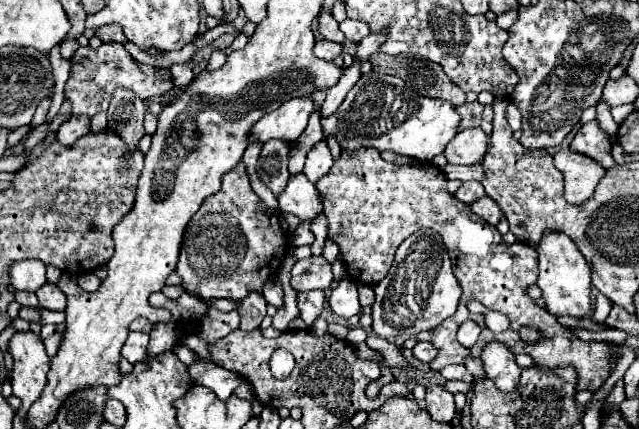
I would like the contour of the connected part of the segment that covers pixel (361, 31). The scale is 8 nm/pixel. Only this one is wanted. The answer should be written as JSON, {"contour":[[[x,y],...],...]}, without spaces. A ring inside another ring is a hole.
{"contour":[[[347,18],[347,20],[343,20],[341,24],[339,24],[339,30],[345,34],[345,38],[349,38],[349,40],[361,40],[361,38],[365,38],[371,30],[369,30],[369,26],[365,24],[365,22],[359,22],[359,20],[351,20],[351,18]]]}

